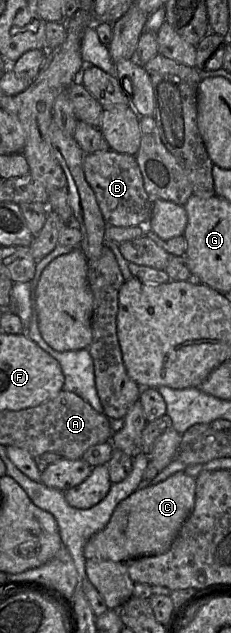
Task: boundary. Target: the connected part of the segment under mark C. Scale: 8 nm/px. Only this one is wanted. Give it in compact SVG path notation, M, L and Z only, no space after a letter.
M179 471L155 485L138 488L117 505L107 525L88 540L83 550L85 558L127 562L167 552L194 508L195 495L196 478L184 471Z

